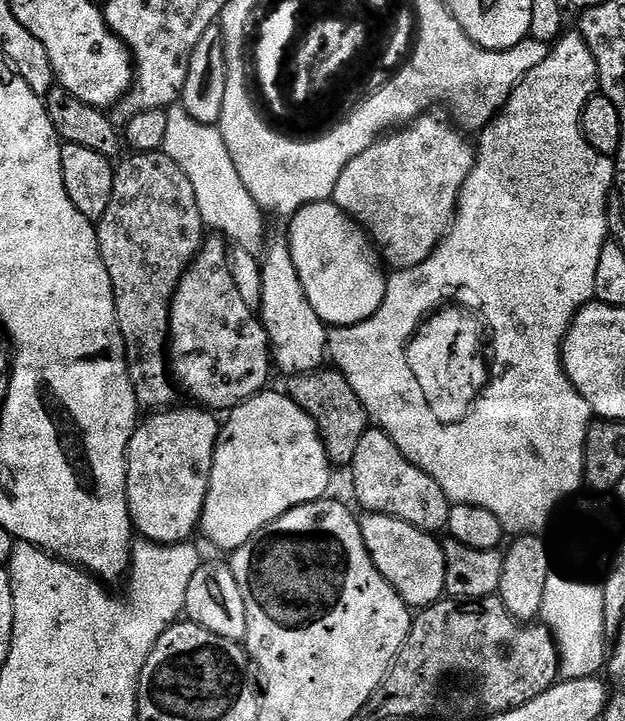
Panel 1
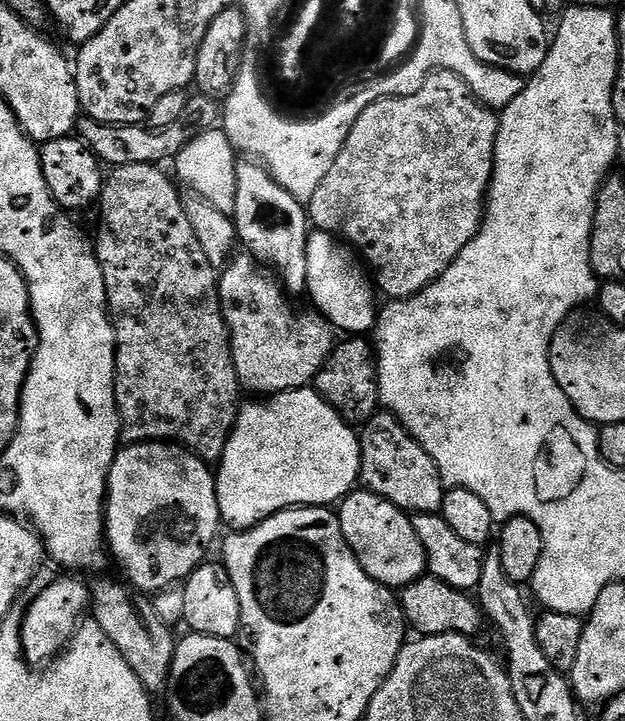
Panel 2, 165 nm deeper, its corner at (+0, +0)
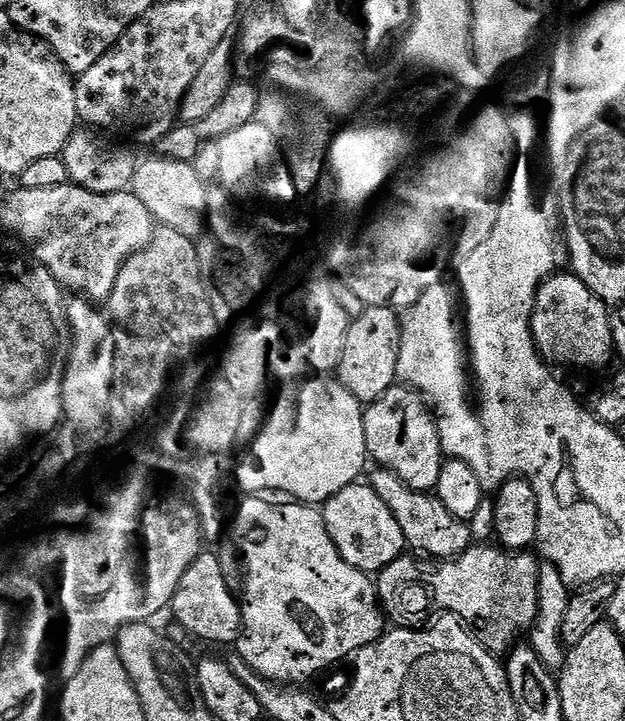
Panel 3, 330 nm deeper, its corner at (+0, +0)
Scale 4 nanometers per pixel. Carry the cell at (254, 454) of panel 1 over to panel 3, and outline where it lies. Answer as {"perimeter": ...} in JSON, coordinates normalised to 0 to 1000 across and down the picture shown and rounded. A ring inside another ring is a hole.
{"perimeter":[[[494,524],[472,535],[461,535],[435,560],[422,589],[403,610],[403,634],[386,637],[374,656],[376,670],[390,685],[456,682],[456,689],[483,699],[517,702],[542,682],[555,682],[582,655],[582,642],[592,634],[586,619],[582,566],[576,555],[554,541],[538,524]]]}

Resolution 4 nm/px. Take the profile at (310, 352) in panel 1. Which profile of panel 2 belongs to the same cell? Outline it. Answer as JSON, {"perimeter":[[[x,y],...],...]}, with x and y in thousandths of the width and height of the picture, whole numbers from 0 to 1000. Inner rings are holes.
{"perimeter":[[[390,219],[378,229],[381,241],[381,280],[374,280],[371,304],[378,308],[382,337],[411,363],[434,369],[450,395],[462,406],[485,406],[493,398],[490,374],[490,341],[496,326],[491,287],[445,255],[427,233],[408,221]],[[429,366],[437,366],[429,368]],[[442,370],[442,372],[440,372]],[[467,404],[467,405],[466,405]]]}

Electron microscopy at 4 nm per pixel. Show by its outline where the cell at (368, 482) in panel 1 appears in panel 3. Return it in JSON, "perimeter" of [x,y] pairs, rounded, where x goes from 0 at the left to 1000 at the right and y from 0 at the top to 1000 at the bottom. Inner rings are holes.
{"perimeter":[[[629,535],[610,555],[582,566],[582,595],[586,596],[586,619],[590,634],[603,638],[606,648],[618,655],[627,655],[664,682],[690,684],[701,674],[704,653],[714,637],[704,626],[704,603],[698,589],[698,578],[690,566],[667,545],[651,535]]]}

